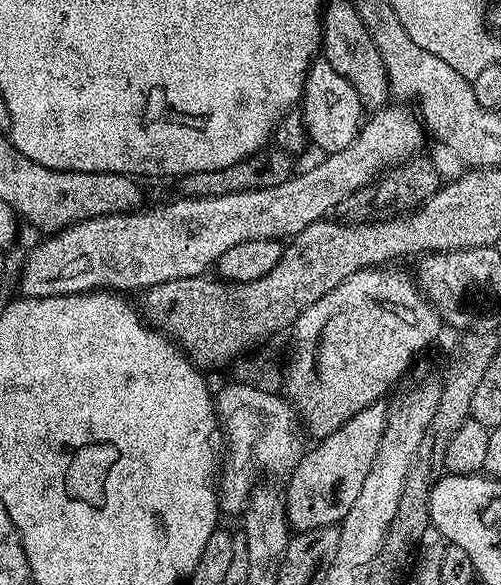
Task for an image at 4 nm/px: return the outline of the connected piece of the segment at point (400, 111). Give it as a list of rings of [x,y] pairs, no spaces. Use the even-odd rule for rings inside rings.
[[[388,104],[381,110],[374,111],[364,121],[359,136],[353,140],[353,144],[349,144],[349,148],[345,148],[341,152],[333,152],[332,154],[320,157],[320,162],[316,166],[311,166],[308,170],[296,173],[289,180],[285,180],[281,184],[277,184],[273,188],[261,188],[260,190],[246,190],[245,192],[237,192],[229,196],[213,196],[212,198],[184,198],[176,197],[176,202],[171,202],[168,206],[163,206],[160,210],[147,210],[148,208],[136,208],[125,214],[102,214],[96,218],[84,218],[78,222],[73,222],[65,227],[64,230],[52,233],[43,243],[41,241],[35,244],[23,262],[22,269],[19,272],[17,290],[24,298],[57,298],[60,296],[70,296],[72,294],[85,294],[97,290],[110,290],[112,292],[128,292],[127,290],[136,290],[142,292],[148,286],[156,286],[162,282],[169,280],[177,280],[178,278],[198,278],[208,273],[207,269],[214,267],[218,263],[219,257],[222,256],[229,248],[234,248],[236,244],[245,244],[245,240],[265,240],[266,238],[277,238],[280,240],[290,240],[299,234],[305,228],[309,228],[309,224],[326,219],[327,214],[334,211],[341,204],[341,200],[345,200],[349,195],[362,191],[362,186],[370,187],[373,180],[378,179],[388,168],[398,166],[400,162],[405,162],[409,158],[416,157],[420,153],[419,150],[423,146],[423,138],[425,139],[425,127],[417,117],[414,109],[406,110],[406,105]]]

